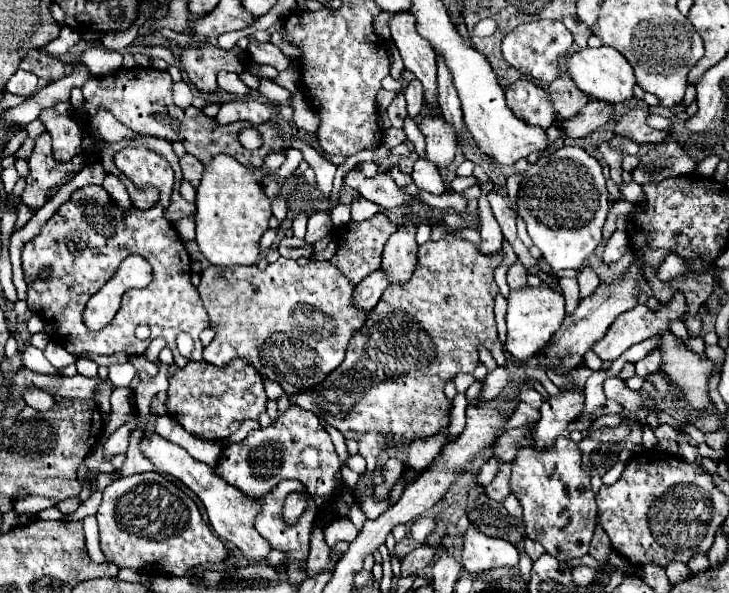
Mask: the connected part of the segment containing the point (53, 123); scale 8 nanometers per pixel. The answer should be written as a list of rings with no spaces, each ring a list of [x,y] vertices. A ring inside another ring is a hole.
[[[45,108],[39,114],[39,120],[45,124],[47,132],[53,138],[53,158],[57,162],[69,162],[73,156],[83,152],[83,138],[87,134],[81,132],[73,118],[59,116],[53,108]]]

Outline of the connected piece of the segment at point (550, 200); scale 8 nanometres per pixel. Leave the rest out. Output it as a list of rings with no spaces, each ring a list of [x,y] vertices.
[[[561,146],[539,156],[537,162],[529,164],[521,180],[515,208],[551,270],[579,270],[601,242],[601,230],[609,210],[601,164],[579,146]]]

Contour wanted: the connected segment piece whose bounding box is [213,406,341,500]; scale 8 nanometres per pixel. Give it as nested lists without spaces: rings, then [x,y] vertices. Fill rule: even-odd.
[[[291,406],[269,428],[249,432],[245,440],[225,446],[213,472],[221,476],[227,484],[245,488],[249,496],[257,496],[257,498],[267,496],[279,482],[287,478],[295,478],[295,480],[301,480],[313,496],[321,496],[321,498],[327,496],[329,500],[333,500],[335,488],[337,488],[335,474],[341,472],[341,462],[329,432],[319,424],[317,416],[299,406]],[[307,446],[313,446],[319,450],[319,466],[315,470],[307,470],[301,462],[301,450]]]

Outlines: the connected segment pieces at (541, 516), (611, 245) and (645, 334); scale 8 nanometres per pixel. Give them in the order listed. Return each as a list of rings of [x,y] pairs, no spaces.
[[[559,436],[559,440],[555,442],[555,448],[539,454],[535,452],[531,444],[531,446],[521,448],[513,460],[511,490],[521,500],[523,520],[527,524],[527,536],[531,540],[537,540],[551,556],[555,556],[561,562],[585,556],[589,550],[589,542],[593,538],[593,530],[595,530],[595,514],[597,514],[595,494],[591,492],[591,484],[589,484],[591,478],[579,466],[579,456],[581,456],[579,446],[571,442],[569,436]]]
[[[615,230],[607,242],[605,254],[603,254],[603,262],[605,264],[615,264],[623,258],[625,254],[625,244],[627,244],[627,232],[619,232]]]
[[[673,292],[671,300],[667,304],[659,304],[657,310],[647,308],[645,304],[637,304],[633,310],[623,312],[623,316],[619,316],[619,320],[615,320],[615,324],[611,324],[607,336],[603,340],[599,340],[599,344],[595,344],[593,352],[597,352],[597,356],[601,360],[615,360],[619,358],[627,348],[631,348],[633,344],[651,338],[655,334],[667,334],[669,332],[669,324],[673,320],[683,320],[687,312],[687,302],[685,302],[685,294],[683,292]]]

